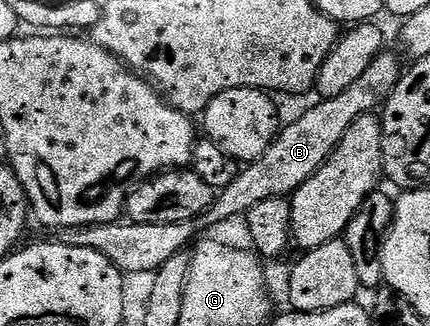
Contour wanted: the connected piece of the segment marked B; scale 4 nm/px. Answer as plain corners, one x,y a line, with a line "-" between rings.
384,50
375,58
372,66
368,66
368,70
364,70
364,74
360,74
360,78
356,78
356,82
352,82
348,90
344,90
344,94
336,94
336,98
331,100
322,100
319,108
310,108
299,120
292,121
287,128
285,125
272,146
268,146
268,150
264,150
264,154
256,158
256,162
245,165
235,175
234,181
221,189
209,209
193,220
176,224
115,222
91,228
76,228
67,233
67,243
76,248
90,248
104,254
123,274
148,271
156,273
172,256
185,251
190,242
192,244
207,233
204,231
232,218
245,217
260,202
293,197
297,188
304,186
304,182
308,182
312,174
325,166
326,159
336,150
340,138
348,134
348,126
352,126
356,118
371,115
385,105
386,99
392,95
394,87
401,80
403,71
404,64
390,50

